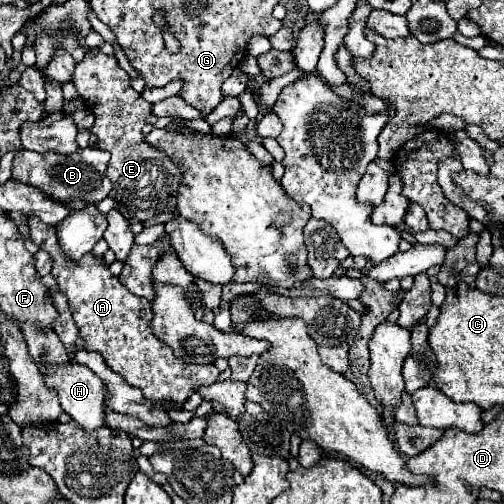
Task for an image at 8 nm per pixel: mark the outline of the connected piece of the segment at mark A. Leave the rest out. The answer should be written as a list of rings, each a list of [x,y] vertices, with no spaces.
[[[29,215],[29,227],[31,241],[53,257],[51,273],[55,273],[59,289],[69,299],[73,321],[79,327],[79,347],[87,351],[99,351],[113,371],[117,371],[129,385],[139,387],[143,395],[155,405],[163,405],[163,401],[185,403],[185,399],[197,387],[217,381],[219,371],[213,363],[185,363],[153,335],[149,327],[153,319],[151,303],[143,297],[131,295],[127,287],[121,285],[119,277],[115,277],[103,263],[103,257],[87,253],[87,257],[83,257],[81,261],[69,261],[57,243],[53,225],[43,223],[35,215]]]

